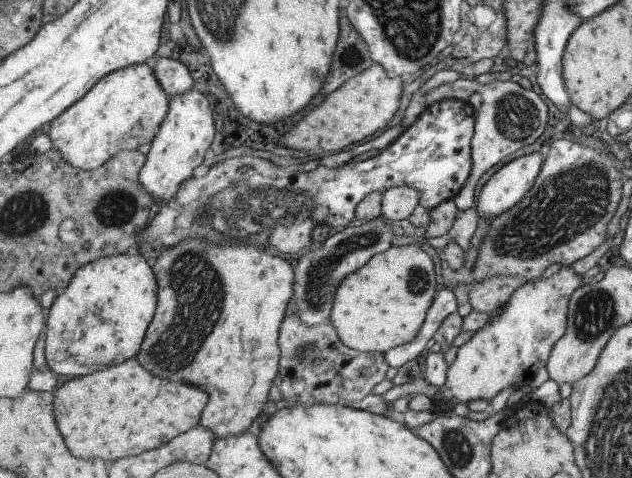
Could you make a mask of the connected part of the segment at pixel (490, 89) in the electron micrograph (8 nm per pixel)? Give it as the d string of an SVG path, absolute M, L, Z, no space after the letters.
M469 76L458 80L458 82L434 88L434 90L423 94L421 98L429 106L448 99L468 101L474 93L480 93L484 102L482 102L482 108L480 108L477 115L475 136L471 146L473 156L472 174L454 200L460 212L470 210L476 204L474 200L476 200L476 186L478 186L480 176L486 174L488 170L492 170L496 164L504 162L508 156L514 156L518 150L538 142L538 138L544 134L544 130L550 122L548 120L550 117L548 116L550 115L548 104L544 102L544 98L538 92L534 92L533 89L526 90L522 88L520 84L516 83L515 78L509 81L494 79L486 82L486 84L480 84L478 80Z

